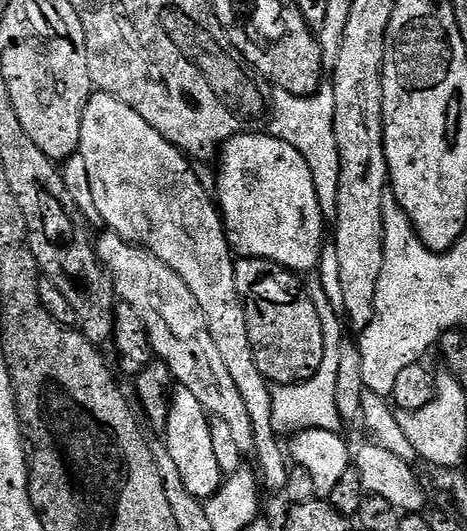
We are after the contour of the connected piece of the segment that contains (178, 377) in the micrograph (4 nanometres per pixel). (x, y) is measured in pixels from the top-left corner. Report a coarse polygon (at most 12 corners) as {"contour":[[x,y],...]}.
{"contour":[[113,231],[93,247],[152,353],[254,453],[253,422],[189,286]]}

